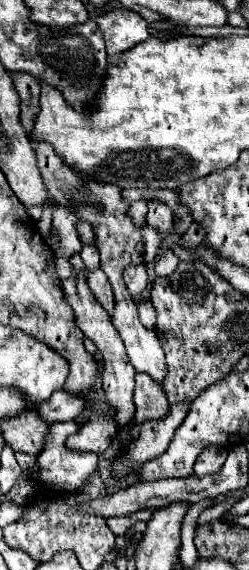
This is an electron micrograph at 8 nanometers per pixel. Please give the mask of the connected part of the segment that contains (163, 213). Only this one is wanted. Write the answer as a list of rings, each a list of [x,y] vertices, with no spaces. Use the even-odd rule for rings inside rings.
[[[150,202],[148,204],[148,214],[146,214],[146,222],[160,228],[158,232],[162,234],[162,238],[170,236],[172,228],[174,228],[174,214],[166,204],[160,202]]]

